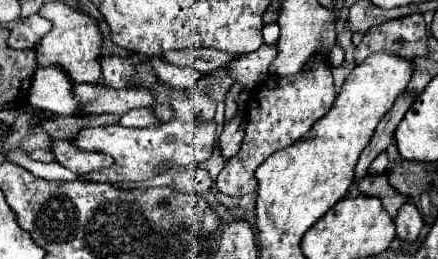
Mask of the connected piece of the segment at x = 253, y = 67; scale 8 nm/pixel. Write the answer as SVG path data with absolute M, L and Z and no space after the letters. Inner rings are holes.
M260 46L252 54L240 56L232 68L228 68L234 82L244 84L244 88L254 88L268 78L268 64L276 58L276 46Z

